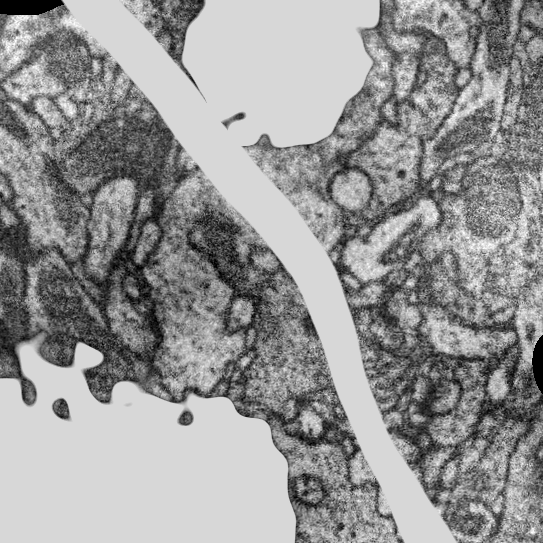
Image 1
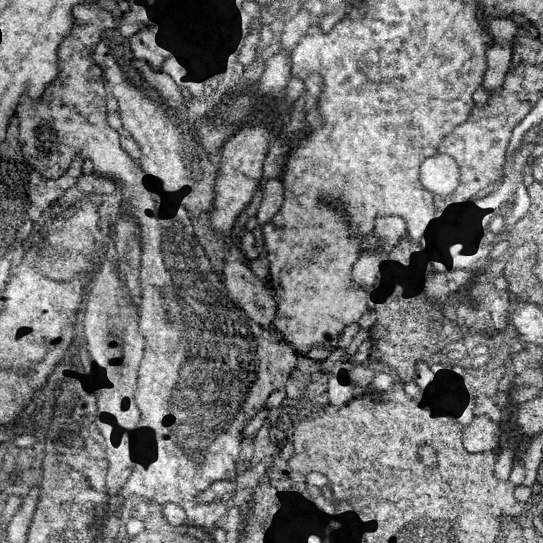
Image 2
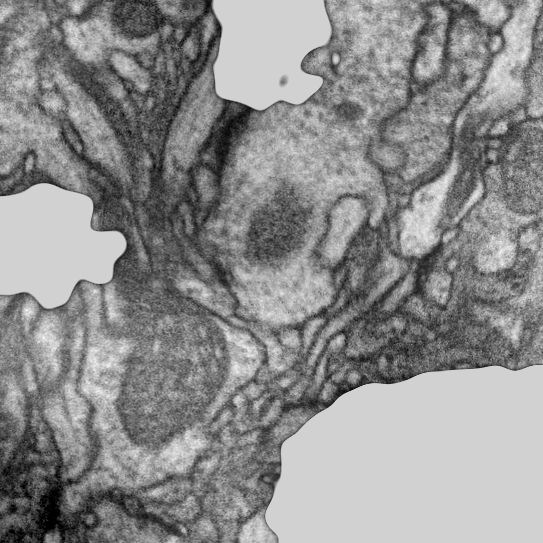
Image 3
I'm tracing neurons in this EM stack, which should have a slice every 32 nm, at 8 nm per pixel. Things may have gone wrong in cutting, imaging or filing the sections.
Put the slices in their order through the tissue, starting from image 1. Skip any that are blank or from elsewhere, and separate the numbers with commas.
1, 2, 3

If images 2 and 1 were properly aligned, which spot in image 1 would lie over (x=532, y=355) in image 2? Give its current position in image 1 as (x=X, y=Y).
(x=447, y=368)

